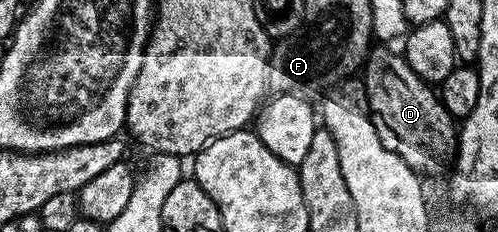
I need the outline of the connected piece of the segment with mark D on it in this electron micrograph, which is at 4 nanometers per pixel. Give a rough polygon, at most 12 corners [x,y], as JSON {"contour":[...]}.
{"contour":[[375,46],[363,81],[381,144],[437,174],[456,119],[404,55]]}

